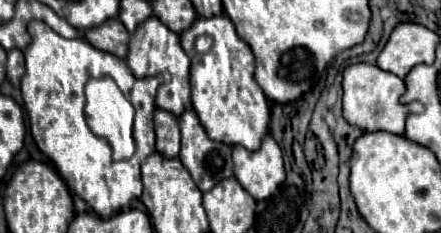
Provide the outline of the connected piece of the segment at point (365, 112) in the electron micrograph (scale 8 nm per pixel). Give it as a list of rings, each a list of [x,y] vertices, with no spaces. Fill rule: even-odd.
[[[352,64],[344,70],[344,118],[364,132],[386,130],[392,134],[404,134],[404,122],[410,112],[420,112],[422,106],[402,106],[398,100],[404,94],[404,80],[392,72],[380,70],[376,64]]]

